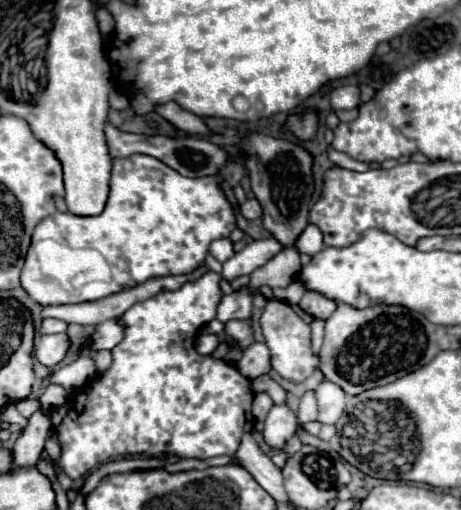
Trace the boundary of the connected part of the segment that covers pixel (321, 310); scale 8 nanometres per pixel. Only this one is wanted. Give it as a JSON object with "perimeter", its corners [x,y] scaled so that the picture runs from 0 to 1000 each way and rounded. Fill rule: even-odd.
{"perimeter":[[[662,575],[657,586],[649,590],[649,602],[670,618],[670,622],[683,622],[683,625],[709,625],[731,594],[727,590],[709,590],[705,582],[692,582],[692,575]]]}

